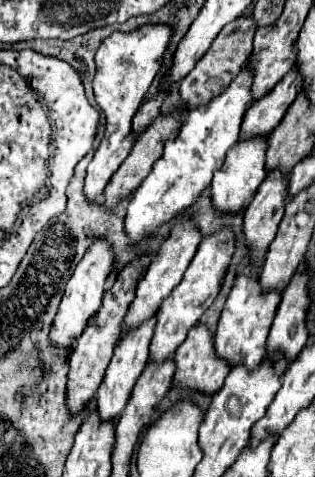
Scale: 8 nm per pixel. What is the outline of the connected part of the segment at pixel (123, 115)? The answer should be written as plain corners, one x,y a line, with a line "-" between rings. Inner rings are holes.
145,25
133,33
115,31
109,39
103,41
103,45
95,55
97,73
95,73
93,89
95,89
97,103
105,111
107,125
105,125
105,137
87,167
83,193
89,203
95,203
101,197
111,175
127,159
131,145
135,143
135,139
131,137
131,119
139,109
139,105
143,103
145,93
161,67
161,59
167,49
169,37
171,37
171,29
167,25

